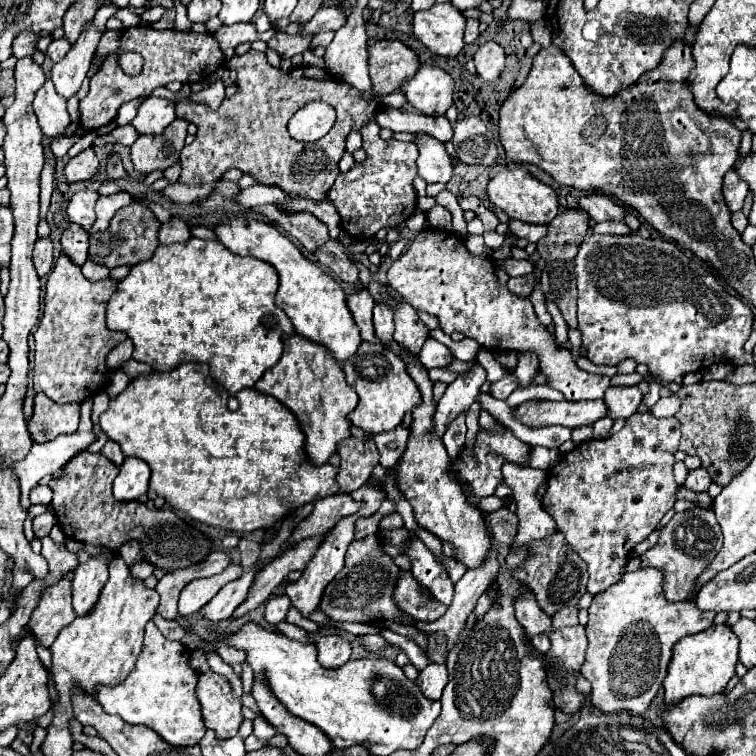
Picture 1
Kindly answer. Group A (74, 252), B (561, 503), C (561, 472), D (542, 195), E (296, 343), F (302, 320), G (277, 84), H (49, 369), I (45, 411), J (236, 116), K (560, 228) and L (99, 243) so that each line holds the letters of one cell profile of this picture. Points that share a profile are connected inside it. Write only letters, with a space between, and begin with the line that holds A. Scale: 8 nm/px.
A
B C
D
E
F
G J
H
I
K
L

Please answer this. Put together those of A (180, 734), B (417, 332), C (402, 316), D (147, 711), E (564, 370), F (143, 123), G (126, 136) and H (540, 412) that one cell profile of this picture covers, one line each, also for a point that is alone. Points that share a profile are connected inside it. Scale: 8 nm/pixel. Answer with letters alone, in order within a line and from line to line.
A D
B C
E
F
G
H

